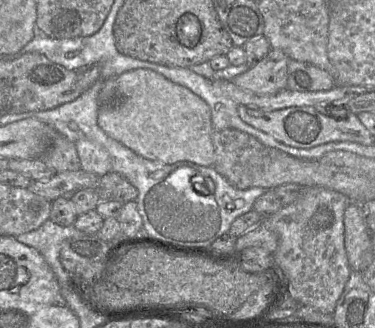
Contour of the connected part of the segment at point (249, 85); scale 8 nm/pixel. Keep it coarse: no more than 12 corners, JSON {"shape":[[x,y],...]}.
{"shape":[[271,48],[232,81],[257,95],[286,89],[288,60]]}

